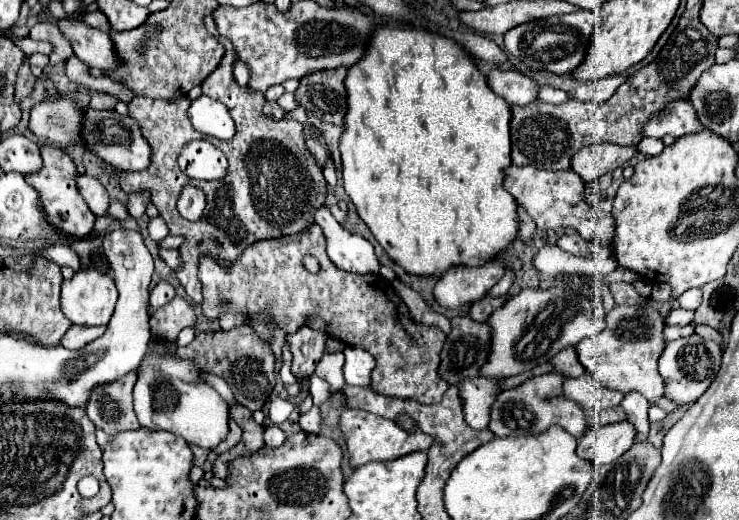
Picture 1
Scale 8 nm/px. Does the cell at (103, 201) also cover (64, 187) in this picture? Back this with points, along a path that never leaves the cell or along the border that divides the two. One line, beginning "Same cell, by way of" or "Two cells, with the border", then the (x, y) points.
Two cells, with the border (78, 173), (74, 175), (74, 182), (76, 182), (77, 189), (81, 193), (82, 198), (87, 202), (89, 209), (96, 216)

